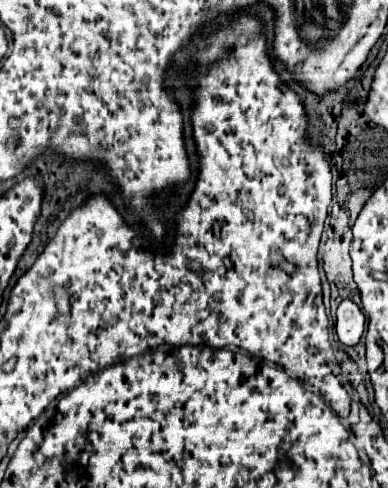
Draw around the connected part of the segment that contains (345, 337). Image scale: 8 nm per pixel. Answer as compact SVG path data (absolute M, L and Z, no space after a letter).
M349 299L341 301L335 313L335 331L339 341L343 345L357 345L363 335L363 329L365 329L365 315L361 313L361 309Z

